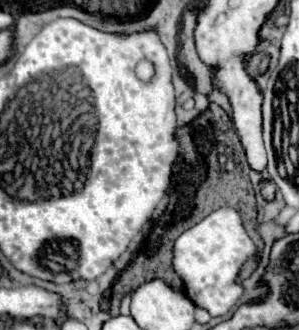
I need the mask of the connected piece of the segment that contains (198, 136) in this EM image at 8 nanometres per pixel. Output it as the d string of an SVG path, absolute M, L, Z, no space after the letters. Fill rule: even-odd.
M215 103L209 105L199 119L193 123L179 127L177 139L181 141L179 145L179 163L175 165L173 171L173 183L171 183L171 199L169 199L169 211L165 209L159 221L151 227L147 233L137 257L133 263L121 273L121 277L113 285L113 293L133 293L141 283L147 283L149 279L163 279L173 287L175 291L183 289L183 281L179 279L177 273L173 273L171 267L171 249L175 239L195 223L199 223L205 215L211 211L223 207L223 205L233 205L241 213L243 219L255 219L257 217L257 201L255 201L255 191L249 181L249 163L245 159L245 149L241 147L241 141L227 117L227 113L217 107ZM231 189L235 189L235 195L231 195Z

